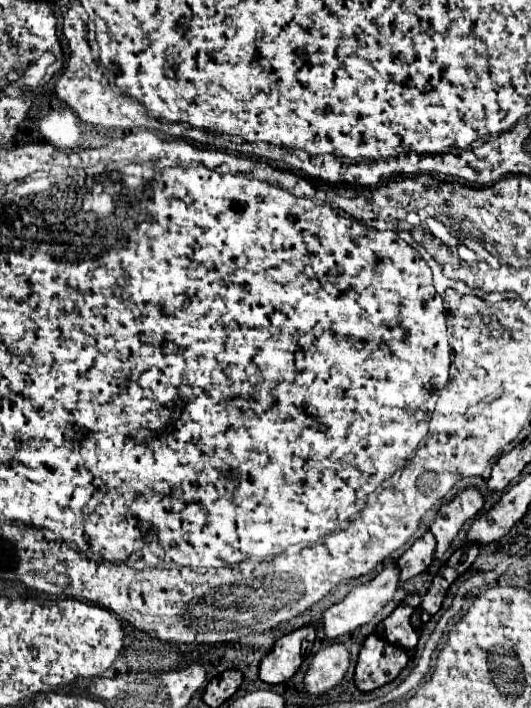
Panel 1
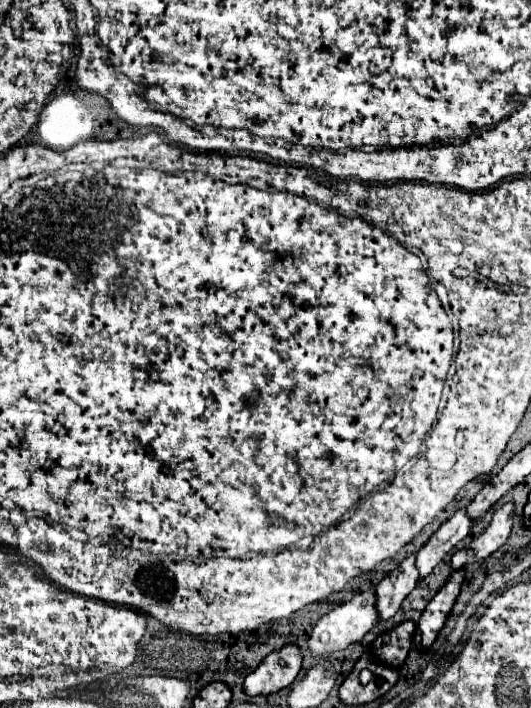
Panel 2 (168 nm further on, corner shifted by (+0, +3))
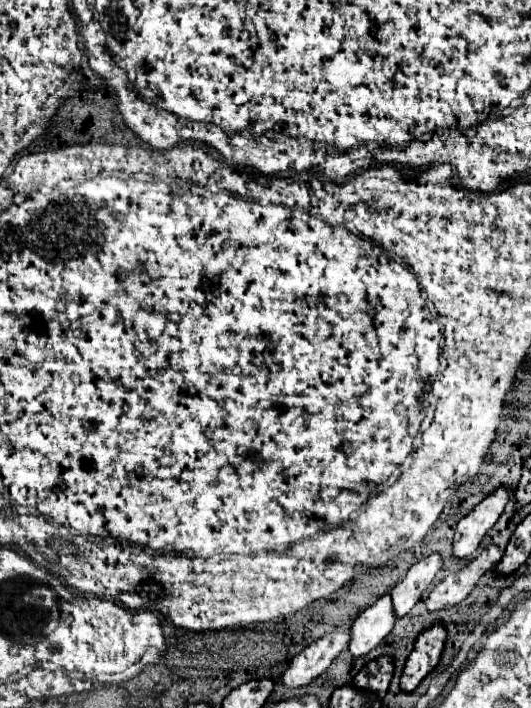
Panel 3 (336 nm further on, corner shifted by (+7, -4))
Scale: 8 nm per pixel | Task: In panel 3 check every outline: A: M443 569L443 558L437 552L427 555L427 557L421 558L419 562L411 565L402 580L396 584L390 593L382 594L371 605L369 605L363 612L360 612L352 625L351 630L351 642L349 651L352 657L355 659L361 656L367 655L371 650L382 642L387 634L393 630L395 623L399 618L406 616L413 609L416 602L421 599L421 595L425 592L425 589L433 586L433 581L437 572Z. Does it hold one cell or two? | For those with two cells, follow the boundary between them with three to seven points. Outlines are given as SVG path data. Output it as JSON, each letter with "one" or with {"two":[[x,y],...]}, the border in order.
{"A":{"two":[[390,592],[394,613],[398,618]]}}

